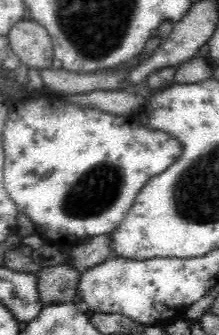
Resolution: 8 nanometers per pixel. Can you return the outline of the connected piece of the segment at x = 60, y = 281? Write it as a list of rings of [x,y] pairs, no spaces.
[[[68,263],[40,269],[38,275],[42,308],[44,305],[73,300],[77,294],[81,274]]]

